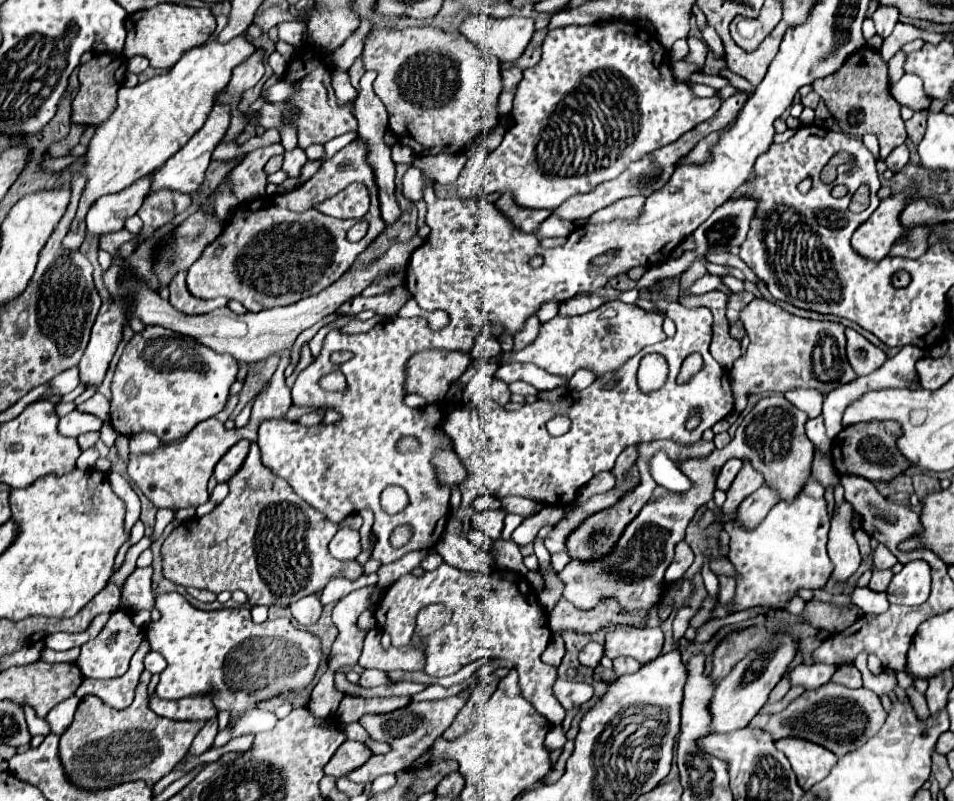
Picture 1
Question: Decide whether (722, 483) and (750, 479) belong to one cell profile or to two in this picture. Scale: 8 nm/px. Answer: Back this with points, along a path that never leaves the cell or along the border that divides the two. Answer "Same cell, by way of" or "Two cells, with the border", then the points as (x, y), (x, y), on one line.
Two cells, with the border (727, 493), (727, 490), (729, 490), (729, 488), (731, 487), (733, 480), (737, 477), (739, 470), (742, 468), (742, 460)

